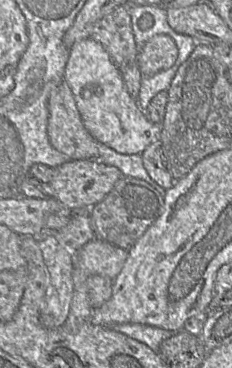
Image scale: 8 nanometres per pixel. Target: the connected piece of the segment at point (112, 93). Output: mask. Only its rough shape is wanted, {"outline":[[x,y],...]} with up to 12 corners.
{"outline":[[93,38],[64,78],[87,131],[121,154],[160,140]]}

